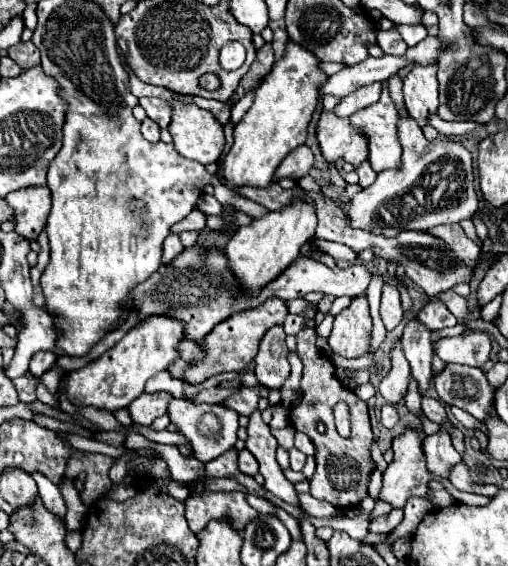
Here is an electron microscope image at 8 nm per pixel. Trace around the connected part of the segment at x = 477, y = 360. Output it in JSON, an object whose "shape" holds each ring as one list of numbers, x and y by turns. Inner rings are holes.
{"shape":[[472,331,458,337,442,337,434,341,434,353,446,363,460,363,482,367,488,361,492,349,492,339,488,333]]}

